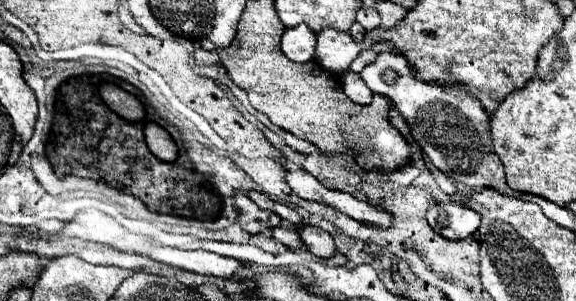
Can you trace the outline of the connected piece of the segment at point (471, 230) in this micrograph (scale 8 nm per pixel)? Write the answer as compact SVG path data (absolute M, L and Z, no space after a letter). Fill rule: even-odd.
M454 201L434 205L428 211L426 219L436 233L452 241L472 237L480 225L480 217L476 211L466 209L462 203L454 203Z

